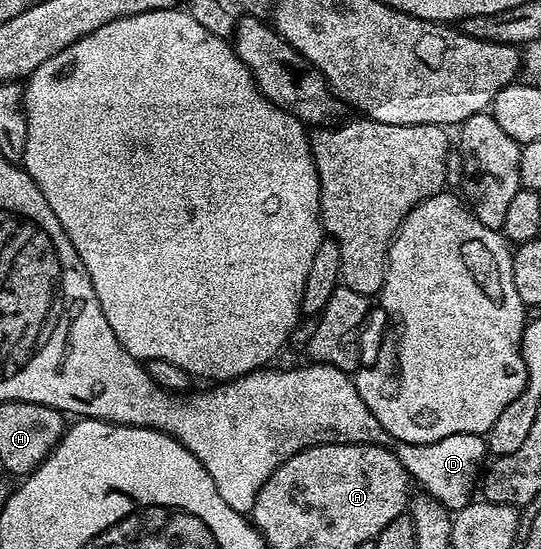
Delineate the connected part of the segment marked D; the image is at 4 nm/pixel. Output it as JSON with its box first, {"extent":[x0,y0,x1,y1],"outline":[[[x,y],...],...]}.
{"extent":[392,433,488,511],"outline":[[[477,433],[448,435],[432,444],[410,444],[397,441],[392,448],[405,468],[407,476],[417,486],[419,484],[423,492],[436,498],[451,511],[463,509],[464,506],[470,504],[473,496],[471,493],[473,489],[475,492],[477,481],[485,466],[484,459],[488,457],[485,438]]]}

